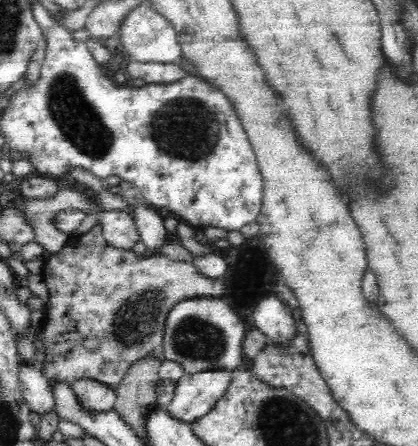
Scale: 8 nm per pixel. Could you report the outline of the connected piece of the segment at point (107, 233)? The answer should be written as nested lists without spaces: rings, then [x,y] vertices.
[[[106,211],[99,223],[104,231],[104,239],[113,248],[132,251],[141,240],[131,212]]]

